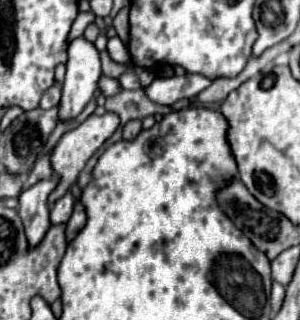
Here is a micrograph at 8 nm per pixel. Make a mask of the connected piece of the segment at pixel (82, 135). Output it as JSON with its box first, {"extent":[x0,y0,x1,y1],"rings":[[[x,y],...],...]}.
{"extent":[48,112,120,204],"rings":[[[106,112],[106,114],[102,114],[102,116],[92,114],[92,116],[88,116],[78,128],[66,132],[66,134],[58,140],[58,144],[54,146],[54,150],[52,150],[52,154],[50,154],[50,166],[52,166],[52,170],[54,170],[54,174],[56,174],[56,178],[58,178],[58,186],[56,186],[54,192],[48,196],[48,204],[54,204],[58,198],[62,198],[62,196],[68,192],[68,188],[76,182],[80,170],[82,170],[82,168],[86,166],[86,162],[90,160],[90,156],[114,134],[114,130],[118,128],[118,124],[120,124],[120,120],[118,120],[118,116],[112,114],[112,112]]]}

